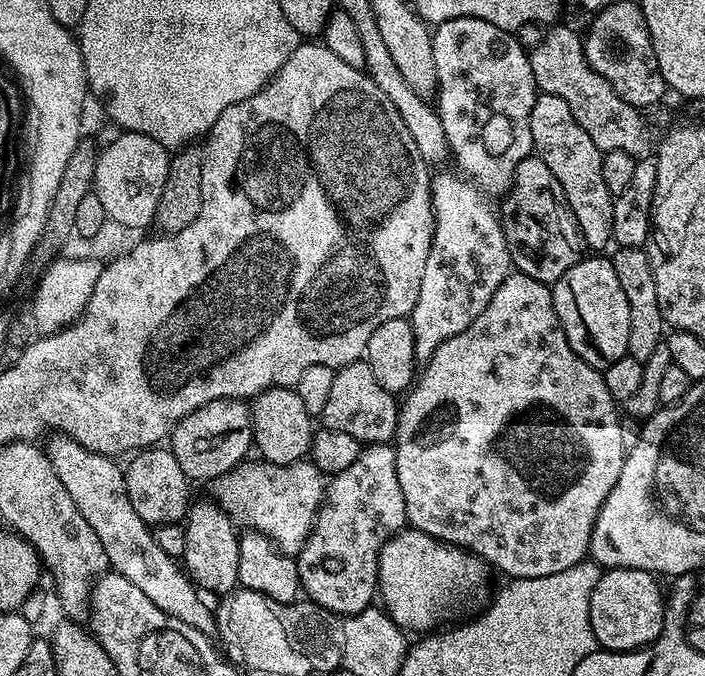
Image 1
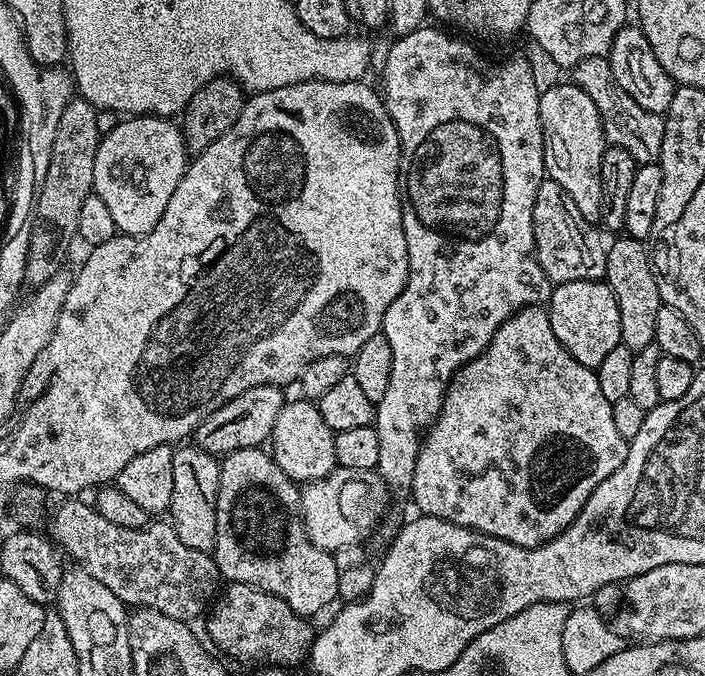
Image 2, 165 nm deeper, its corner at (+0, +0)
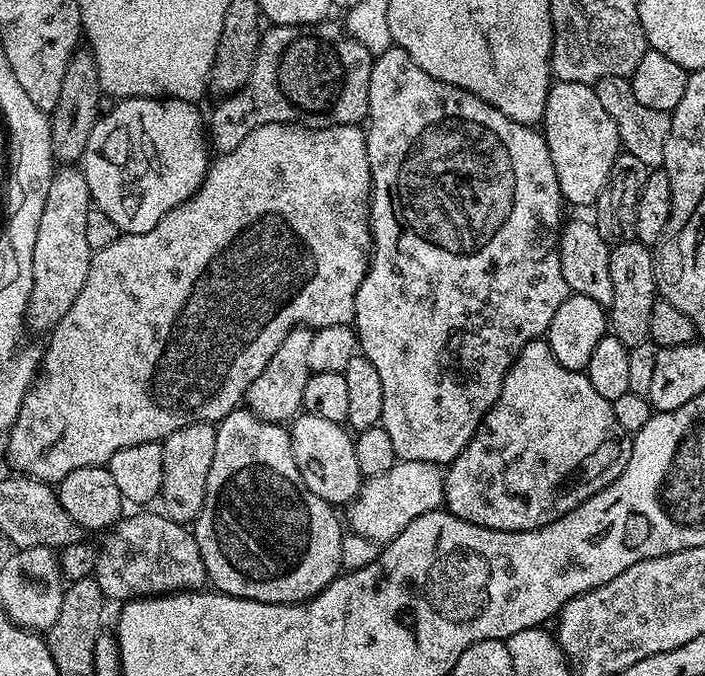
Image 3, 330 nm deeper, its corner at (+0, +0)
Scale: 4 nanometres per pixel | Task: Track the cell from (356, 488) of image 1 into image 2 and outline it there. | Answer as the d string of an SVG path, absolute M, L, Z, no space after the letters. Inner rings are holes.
M421 26L412 32L405 32L392 44L392 49L388 52L388 57L384 60L384 77L381 78L379 87L382 89L382 99L384 101L384 109L391 118L396 133L400 139L400 170L402 173L402 230L406 234L406 254L408 255L408 277L406 278L406 286L402 290L402 294L398 294L398 298L394 298L394 302L390 302L390 306L384 315L384 327L382 335L386 338L386 342L390 342L390 386L386 390L386 394L382 394L380 400L375 401L376 418L374 427L378 434L378 462L375 471L380 473L385 484L393 493L407 493L412 487L412 479L414 478L414 466L418 462L418 454L420 453L420 445L422 443L422 433L426 426L431 426L436 421L436 415L440 412L440 407L444 405L444 396L448 393L448 385L451 384L456 373L462 366L466 366L474 358L478 358L478 354L482 354L486 350L486 346L490 342L490 338L494 338L494 334L498 330L498 326L502 326L502 322L506 322L506 318L510 318L520 308L525 308L530 304L547 305L552 298L552 289L554 287L552 281L546 278L546 274L542 270L542 266L536 257L536 247L534 246L534 198L538 198L538 186L546 178L544 171L544 135L542 134L542 122L540 121L540 94L541 89L536 88L536 76L532 73L532 68L520 56L512 56L509 60L500 60L495 64L492 60L487 60L474 45L471 39L465 38L460 34L453 34L451 31L445 30L443 27L428 28L429 26Z

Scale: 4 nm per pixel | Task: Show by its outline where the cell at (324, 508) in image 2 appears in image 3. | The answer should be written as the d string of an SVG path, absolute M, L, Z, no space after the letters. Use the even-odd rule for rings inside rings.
M401 460L390 466L386 474L369 476L361 483L356 497L346 505L346 524L354 534L383 546L398 538L414 518L437 511L443 502L444 472L441 465Z

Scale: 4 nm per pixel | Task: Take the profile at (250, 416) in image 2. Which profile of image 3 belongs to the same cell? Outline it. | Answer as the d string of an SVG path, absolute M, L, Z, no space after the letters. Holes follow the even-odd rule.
M303 326L293 328L289 332L288 337L282 342L282 346L278 346L274 358L270 358L270 362L266 362L266 370L262 370L262 374L258 374L258 378L254 378L254 382L250 382L244 395L249 412L271 424L284 424L291 421L303 409L302 393L306 391L306 382L312 375L309 361L312 334L313 329Z

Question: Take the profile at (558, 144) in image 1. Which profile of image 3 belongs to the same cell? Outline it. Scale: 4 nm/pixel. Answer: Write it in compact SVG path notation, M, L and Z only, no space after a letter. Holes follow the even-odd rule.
M556 80L548 89L542 135L554 162L554 174L558 174L561 197L580 208L595 205L610 178L610 166L622 151L618 126L606 114L595 87Z

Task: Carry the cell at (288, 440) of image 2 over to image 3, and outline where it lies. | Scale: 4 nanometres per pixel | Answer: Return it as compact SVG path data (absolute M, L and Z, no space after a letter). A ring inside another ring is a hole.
M304 412L291 421L288 437L294 450L298 474L302 474L302 482L306 482L306 486L310 486L318 498L330 505L348 505L358 494L362 483L358 458L354 455L356 441L353 433L344 424L329 422L327 418L318 418L318 414Z

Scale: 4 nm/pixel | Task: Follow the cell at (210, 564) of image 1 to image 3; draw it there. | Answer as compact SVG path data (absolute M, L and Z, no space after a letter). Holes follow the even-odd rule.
M197 422L190 426L182 426L182 430L174 430L174 434L162 441L162 486L159 503L164 503L162 512L165 516L185 526L191 525L202 510L202 502L206 498L206 478L210 474L210 462L214 462L214 438L216 424Z

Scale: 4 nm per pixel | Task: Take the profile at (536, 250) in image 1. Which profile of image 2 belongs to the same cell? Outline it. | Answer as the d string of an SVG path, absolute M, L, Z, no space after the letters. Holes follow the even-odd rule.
M545 178L540 183L538 198L534 198L534 246L538 262L553 285L579 280L604 280L606 244L600 241L599 234L593 221L582 218L570 194L566 194L558 182Z

